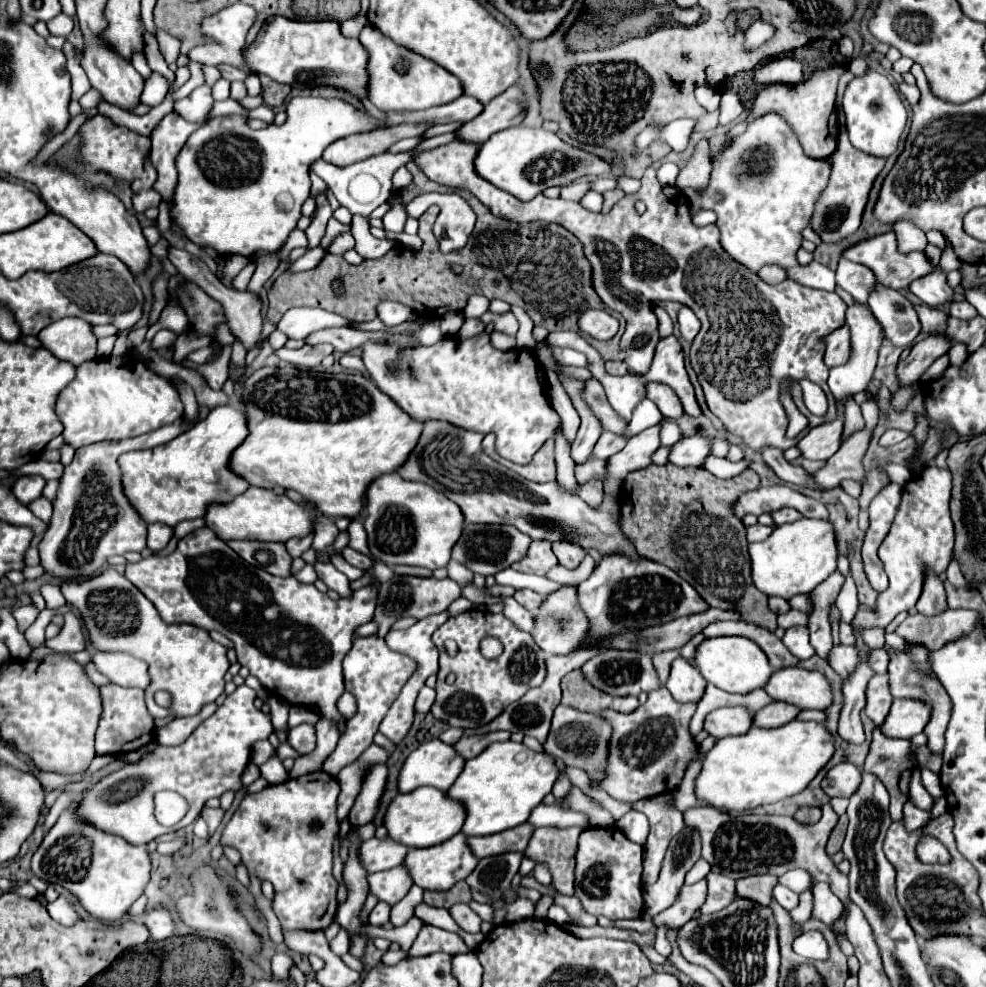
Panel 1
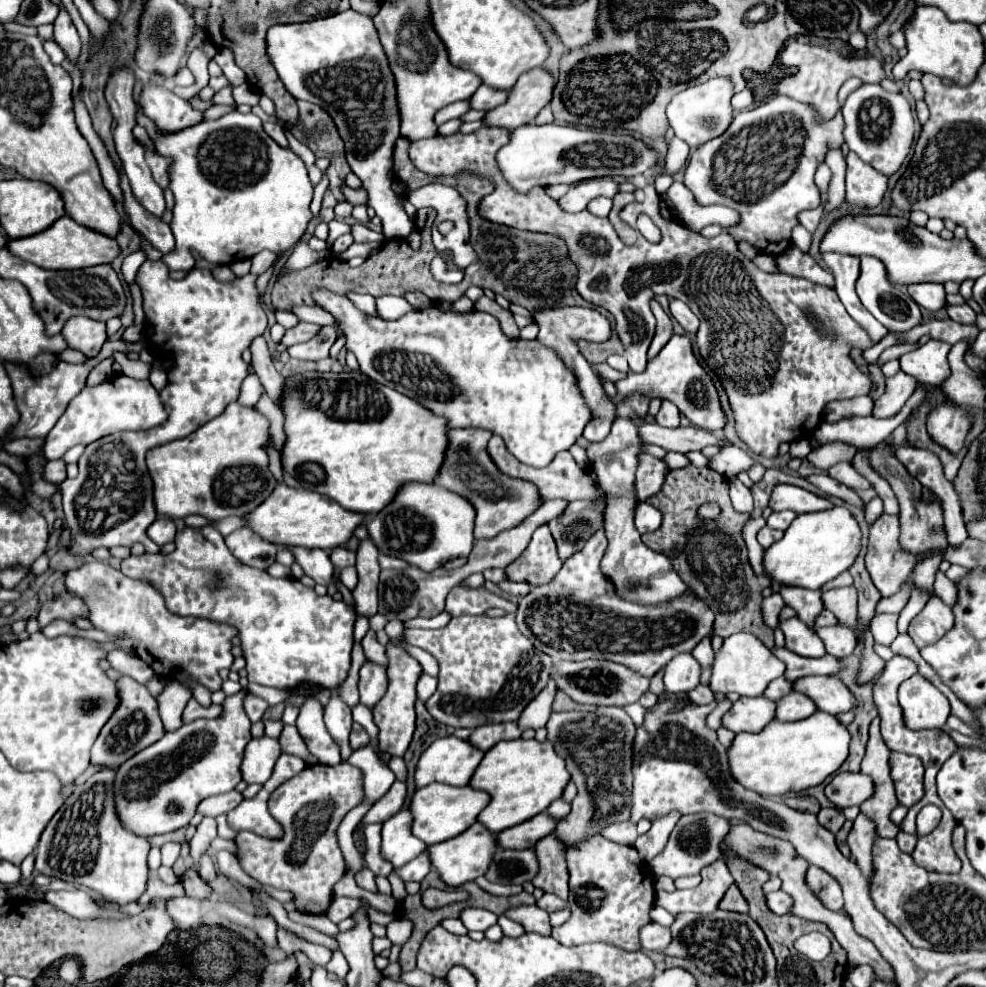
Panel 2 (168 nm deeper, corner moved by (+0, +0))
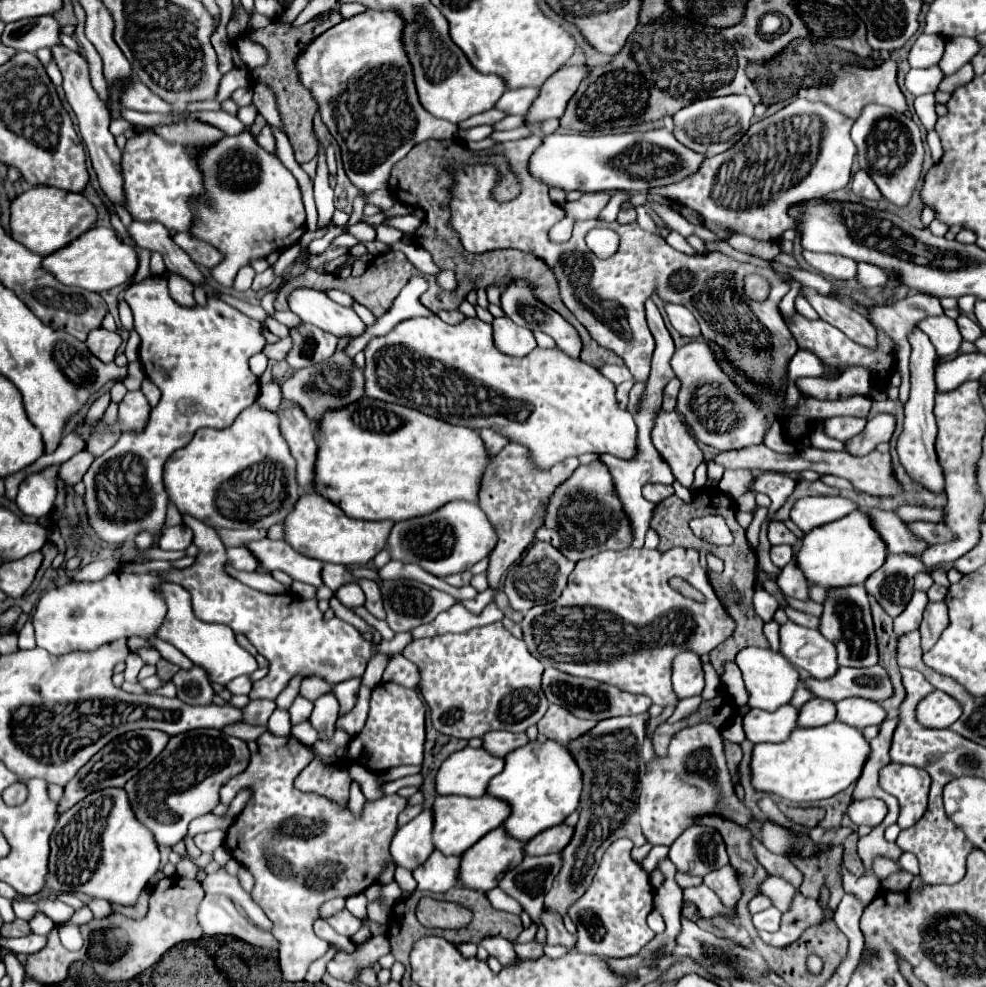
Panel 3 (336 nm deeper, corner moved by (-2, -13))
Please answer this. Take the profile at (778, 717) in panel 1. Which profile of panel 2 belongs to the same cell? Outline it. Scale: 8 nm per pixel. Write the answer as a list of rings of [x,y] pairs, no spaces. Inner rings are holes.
[[[791,692],[777,702],[777,720],[803,720],[815,714],[815,702],[801,692]]]

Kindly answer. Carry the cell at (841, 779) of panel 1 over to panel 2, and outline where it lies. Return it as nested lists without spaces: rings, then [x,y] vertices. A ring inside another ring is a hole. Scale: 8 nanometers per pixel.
[[[841,772],[827,784],[825,796],[839,808],[861,806],[873,796],[873,780],[861,772]]]

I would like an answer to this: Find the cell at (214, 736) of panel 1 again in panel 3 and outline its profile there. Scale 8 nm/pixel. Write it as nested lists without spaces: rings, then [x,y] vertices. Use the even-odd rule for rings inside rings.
[[[195,729],[171,737],[167,747],[157,755],[155,763],[139,771],[127,781],[131,809],[141,825],[145,825],[157,845],[173,847],[187,835],[189,823],[219,805],[219,789],[235,775],[245,771],[251,753],[245,741],[223,735],[219,729]]]

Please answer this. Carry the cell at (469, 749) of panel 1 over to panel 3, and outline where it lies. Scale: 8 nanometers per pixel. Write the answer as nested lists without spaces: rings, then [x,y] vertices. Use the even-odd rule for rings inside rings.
[[[489,731],[489,735],[483,737],[483,749],[489,751],[491,755],[505,757],[513,749],[527,745],[527,735],[525,733],[509,733],[509,731]]]

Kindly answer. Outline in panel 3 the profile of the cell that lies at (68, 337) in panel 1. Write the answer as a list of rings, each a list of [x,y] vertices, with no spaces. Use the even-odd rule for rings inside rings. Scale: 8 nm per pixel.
[[[95,329],[89,333],[87,337],[87,347],[93,355],[97,355],[97,359],[101,359],[103,363],[111,363],[115,359],[115,353],[121,345],[121,337],[117,333],[111,333],[107,329]]]

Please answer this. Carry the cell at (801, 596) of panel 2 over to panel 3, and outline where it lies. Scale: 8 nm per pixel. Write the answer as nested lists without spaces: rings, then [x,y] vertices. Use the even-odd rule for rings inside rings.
[[[791,561],[789,567],[783,567],[783,571],[781,571],[779,579],[777,579],[777,585],[781,587],[781,591],[787,597],[809,601],[809,585],[807,585],[803,573],[797,569],[795,561]]]

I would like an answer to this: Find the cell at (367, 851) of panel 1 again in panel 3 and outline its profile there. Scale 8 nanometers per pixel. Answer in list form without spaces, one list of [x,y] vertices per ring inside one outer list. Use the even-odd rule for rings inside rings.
[[[425,809],[395,833],[389,845],[395,865],[413,871],[421,863],[425,863],[425,859],[433,853],[431,827],[433,827],[433,815],[431,809]]]

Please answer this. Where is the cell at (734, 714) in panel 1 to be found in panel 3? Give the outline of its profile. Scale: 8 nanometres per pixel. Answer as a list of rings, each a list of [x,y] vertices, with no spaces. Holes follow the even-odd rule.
[[[783,705],[773,713],[761,711],[761,709],[751,709],[743,717],[745,737],[751,743],[763,743],[763,741],[777,743],[777,741],[783,741],[795,729],[797,713],[799,711],[791,705]]]

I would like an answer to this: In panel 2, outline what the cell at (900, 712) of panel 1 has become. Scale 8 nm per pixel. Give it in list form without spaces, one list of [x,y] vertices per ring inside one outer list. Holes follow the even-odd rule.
[[[915,674],[899,686],[899,702],[905,714],[905,724],[911,730],[943,728],[951,714],[945,694],[921,674]]]

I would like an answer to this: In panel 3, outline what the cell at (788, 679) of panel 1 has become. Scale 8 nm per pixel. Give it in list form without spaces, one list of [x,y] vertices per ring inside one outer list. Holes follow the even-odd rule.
[[[861,697],[841,699],[835,703],[835,707],[837,707],[837,721],[857,729],[867,725],[881,725],[885,719],[885,711],[879,707],[879,703]]]

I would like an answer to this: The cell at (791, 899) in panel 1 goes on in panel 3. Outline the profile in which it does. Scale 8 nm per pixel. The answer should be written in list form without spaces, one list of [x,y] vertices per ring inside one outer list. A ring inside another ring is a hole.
[[[769,907],[769,909],[753,915],[753,925],[763,931],[777,931],[779,923],[781,923],[781,911],[775,907]]]

